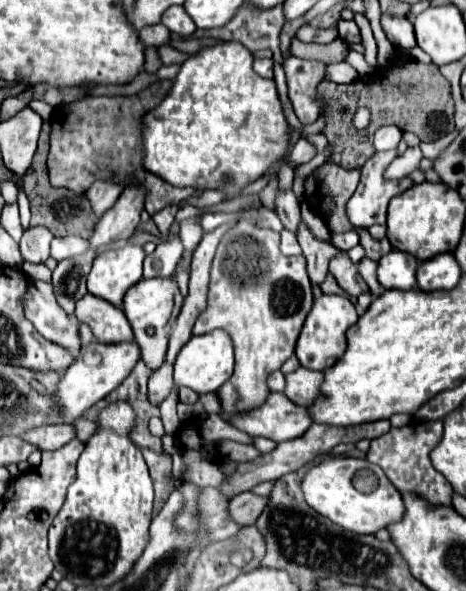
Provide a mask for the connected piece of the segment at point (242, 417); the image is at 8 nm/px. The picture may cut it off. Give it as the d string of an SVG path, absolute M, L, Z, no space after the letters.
M273 392L267 402L247 414L235 414L231 424L251 436L263 436L275 442L293 440L313 424L309 422L309 414L305 408L297 406L285 394Z

